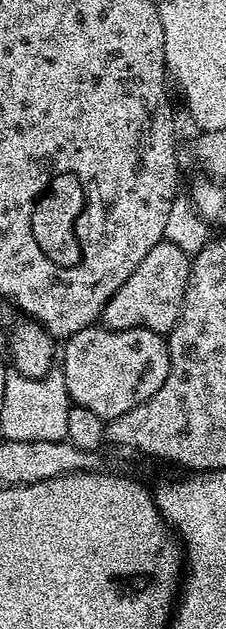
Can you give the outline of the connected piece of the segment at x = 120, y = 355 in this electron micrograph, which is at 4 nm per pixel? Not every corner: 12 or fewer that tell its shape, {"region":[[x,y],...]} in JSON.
{"region":[[93,325],[63,347],[69,400],[106,421],[162,389],[167,338]]}

